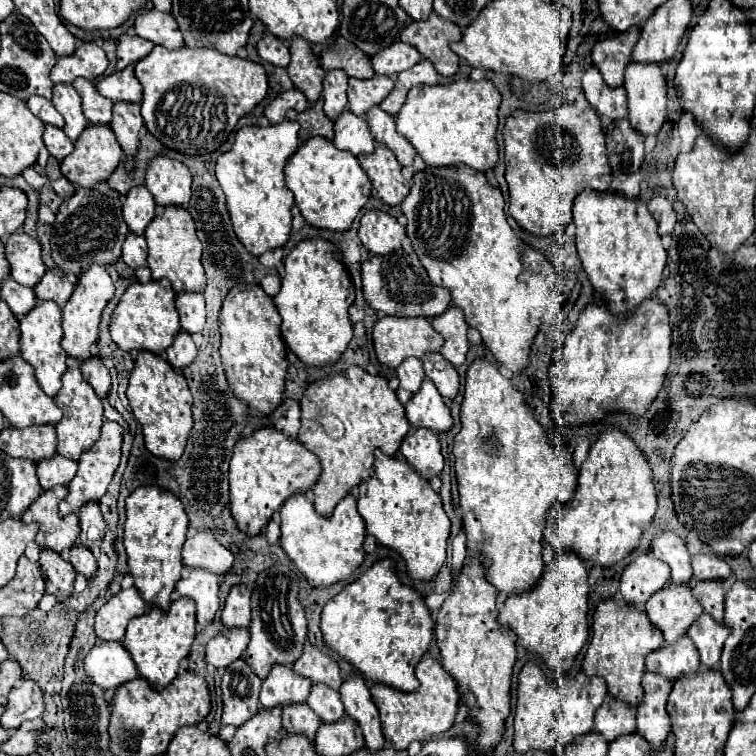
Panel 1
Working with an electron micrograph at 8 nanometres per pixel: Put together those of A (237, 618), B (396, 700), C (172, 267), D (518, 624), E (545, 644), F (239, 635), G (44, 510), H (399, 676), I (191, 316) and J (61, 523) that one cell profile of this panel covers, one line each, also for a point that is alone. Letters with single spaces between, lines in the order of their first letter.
A
B
C
D E
F
G J
H
I

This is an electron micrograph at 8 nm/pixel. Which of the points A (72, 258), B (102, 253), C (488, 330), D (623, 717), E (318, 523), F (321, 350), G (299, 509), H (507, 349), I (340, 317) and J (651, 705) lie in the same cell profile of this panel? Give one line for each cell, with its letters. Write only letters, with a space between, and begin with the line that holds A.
A B
C H
D
E G
F I
J

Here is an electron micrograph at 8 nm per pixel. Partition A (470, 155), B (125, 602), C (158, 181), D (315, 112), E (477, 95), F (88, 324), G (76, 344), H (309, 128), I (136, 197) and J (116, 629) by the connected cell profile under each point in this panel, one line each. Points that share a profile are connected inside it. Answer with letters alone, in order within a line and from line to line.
A E
B J
C
D H
F G
I

